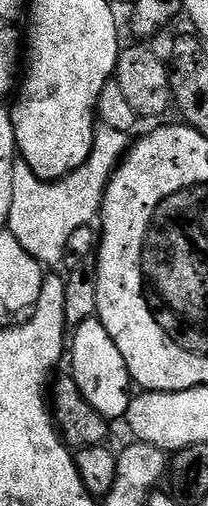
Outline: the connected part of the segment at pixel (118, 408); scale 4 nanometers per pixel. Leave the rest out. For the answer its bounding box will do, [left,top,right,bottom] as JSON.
[71,316,131,419]

